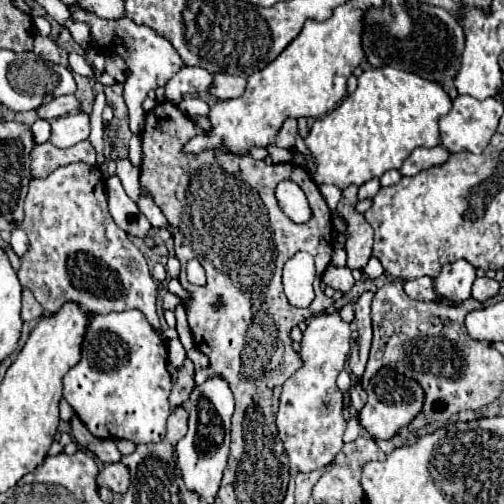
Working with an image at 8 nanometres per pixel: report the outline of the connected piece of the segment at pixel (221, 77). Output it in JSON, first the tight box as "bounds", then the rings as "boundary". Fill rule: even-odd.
{"bounds":[210,73,246,101],"boundary":[[[228,73],[214,75],[214,81],[210,85],[210,93],[220,101],[236,99],[244,93],[244,89],[246,89],[246,79],[240,75],[228,75]]]}

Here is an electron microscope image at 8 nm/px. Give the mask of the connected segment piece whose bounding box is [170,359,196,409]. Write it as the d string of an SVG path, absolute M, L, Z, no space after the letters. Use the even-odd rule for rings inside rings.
M186 359L184 365L178 367L178 377L176 377L176 383L174 383L172 393L170 393L172 409L180 407L184 401L188 401L188 395L192 393L194 385L196 385L194 383L194 365L190 359Z

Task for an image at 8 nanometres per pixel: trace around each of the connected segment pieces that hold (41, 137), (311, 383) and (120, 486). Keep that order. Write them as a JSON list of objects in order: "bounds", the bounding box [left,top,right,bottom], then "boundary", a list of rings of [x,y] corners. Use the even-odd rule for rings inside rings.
[{"bounds":[30,119,50,145],"boundary":[[[38,119],[38,121],[30,127],[30,131],[34,133],[34,143],[36,143],[36,145],[42,145],[42,143],[46,143],[48,137],[50,137],[50,123],[48,123],[46,119]]]},{"bounds":[276,313,350,473],"boundary":[[[338,313],[312,317],[308,327],[302,331],[302,341],[298,349],[302,365],[284,383],[280,409],[276,415],[278,437],[288,453],[292,469],[298,469],[302,473],[324,469],[342,451],[342,435],[348,421],[342,413],[342,391],[336,385],[336,377],[346,365],[348,351],[350,325],[344,323]]]},{"bounds":[98,463,130,495],"boundary":[[[112,463],[112,465],[104,465],[104,469],[98,475],[98,483],[100,487],[110,489],[112,493],[124,495],[128,485],[130,485],[130,475],[128,469],[122,463]]]}]

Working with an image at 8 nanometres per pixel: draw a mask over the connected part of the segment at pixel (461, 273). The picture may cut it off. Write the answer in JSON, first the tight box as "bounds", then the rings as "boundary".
{"bounds":[434,259,476,303],"boundary":[[[460,259],[454,263],[446,263],[440,275],[434,279],[434,291],[442,301],[458,303],[470,299],[470,289],[476,279],[476,267],[468,261]]]}

